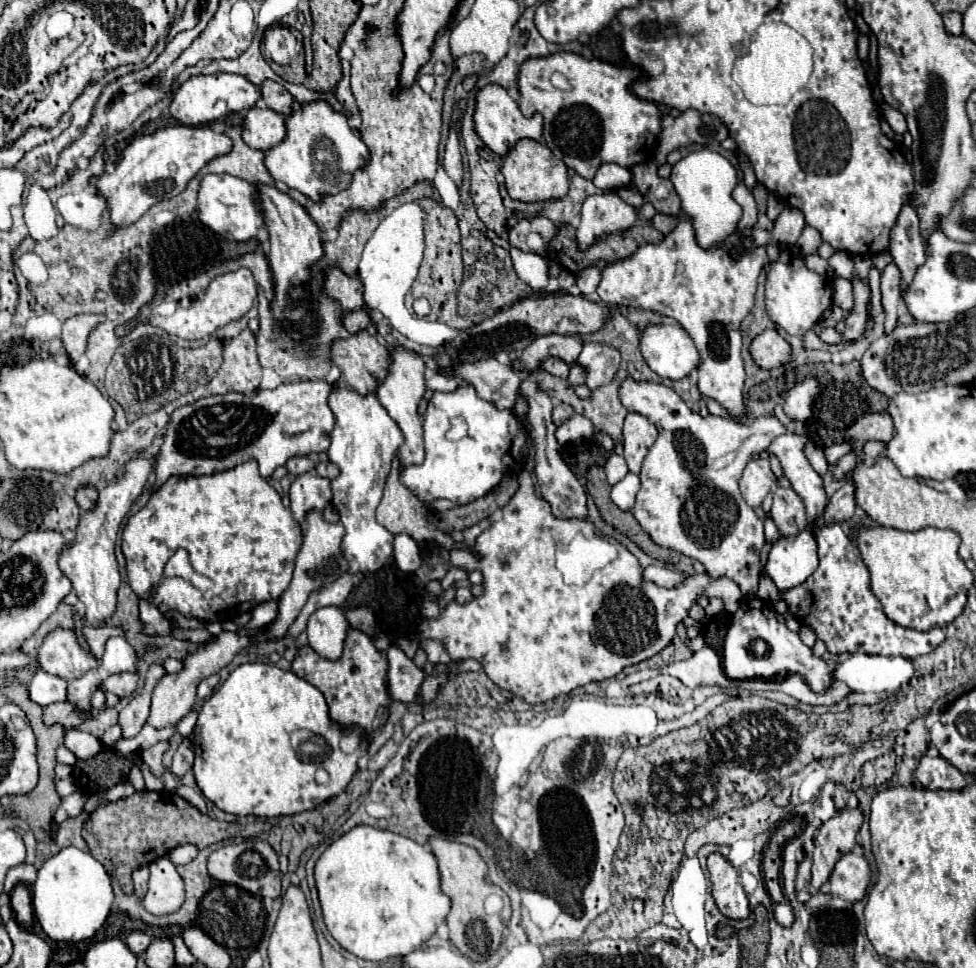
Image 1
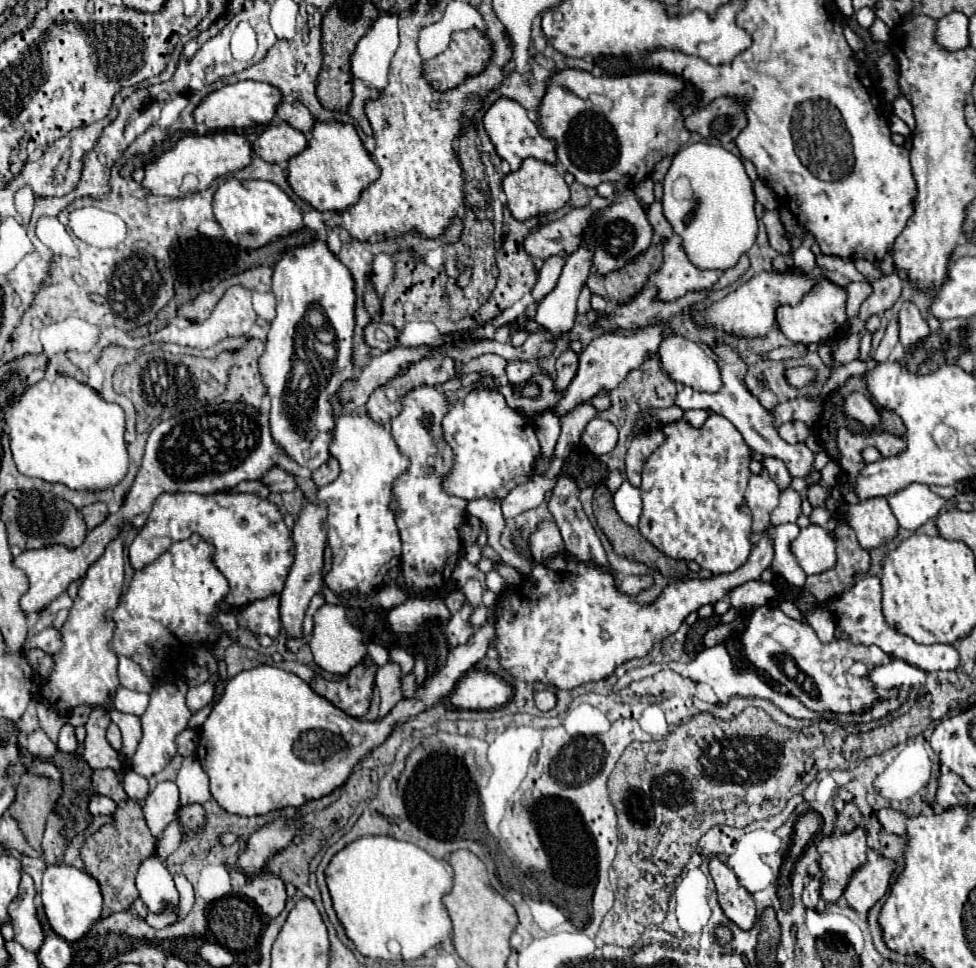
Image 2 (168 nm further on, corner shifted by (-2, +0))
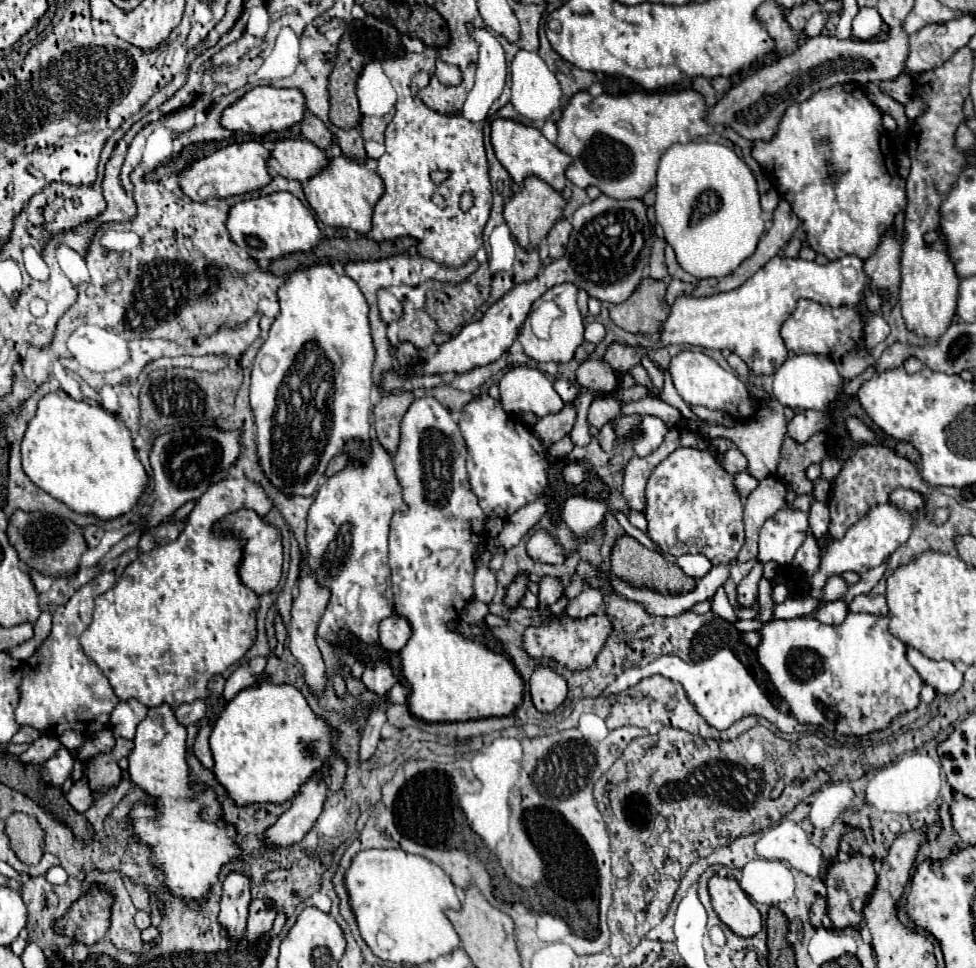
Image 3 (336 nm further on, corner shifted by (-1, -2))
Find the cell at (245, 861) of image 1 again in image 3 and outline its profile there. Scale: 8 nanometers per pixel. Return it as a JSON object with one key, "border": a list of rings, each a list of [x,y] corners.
{"border":[[[270,898],[252,900],[250,902],[250,914],[248,914],[246,940],[254,942],[258,936],[268,934],[272,930],[276,914],[278,914],[278,910],[274,908],[274,900],[270,900]]]}

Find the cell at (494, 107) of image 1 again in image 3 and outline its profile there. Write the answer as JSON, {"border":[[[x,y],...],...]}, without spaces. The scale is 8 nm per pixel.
{"border":[[[496,118],[490,124],[490,138],[492,138],[492,146],[496,152],[496,158],[500,160],[500,164],[508,170],[508,174],[512,176],[512,180],[522,186],[526,176],[538,176],[544,182],[548,182],[552,188],[560,190],[566,184],[566,176],[564,170],[568,168],[568,164],[572,162],[572,158],[564,152],[560,152],[552,142],[548,142],[544,138],[544,134],[528,124],[516,122],[516,120],[506,120],[506,118]]]}

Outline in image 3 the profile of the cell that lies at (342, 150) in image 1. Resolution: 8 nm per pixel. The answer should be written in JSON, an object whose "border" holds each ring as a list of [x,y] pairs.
{"border":[[[328,154],[328,166],[322,168],[322,172],[314,174],[310,180],[302,182],[302,188],[308,204],[314,208],[314,212],[324,224],[336,228],[352,228],[360,234],[370,230],[372,208],[384,192],[382,178],[376,172],[372,172],[364,162],[350,158],[346,154]]]}

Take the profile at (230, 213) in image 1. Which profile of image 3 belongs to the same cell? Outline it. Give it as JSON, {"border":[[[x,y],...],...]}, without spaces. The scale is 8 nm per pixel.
{"border":[[[272,192],[268,196],[236,202],[228,212],[226,228],[232,242],[260,262],[274,260],[290,252],[312,252],[322,238],[312,212],[290,192]]]}

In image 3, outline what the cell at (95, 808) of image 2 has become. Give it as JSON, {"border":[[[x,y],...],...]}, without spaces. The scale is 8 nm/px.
{"border":[[[86,766],[82,772],[82,778],[76,780],[68,792],[68,802],[76,812],[86,812],[94,804],[94,796],[88,788],[88,778],[86,778]]]}

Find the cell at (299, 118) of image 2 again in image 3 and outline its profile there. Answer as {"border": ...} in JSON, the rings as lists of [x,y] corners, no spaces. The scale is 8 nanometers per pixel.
{"border":[[[308,112],[298,126],[300,126],[300,134],[302,134],[306,140],[310,140],[312,144],[316,144],[318,148],[322,148],[322,150],[330,150],[330,148],[332,148],[334,138],[332,138],[330,130],[328,130],[328,128],[324,126],[324,122],[318,120],[314,114]]]}

